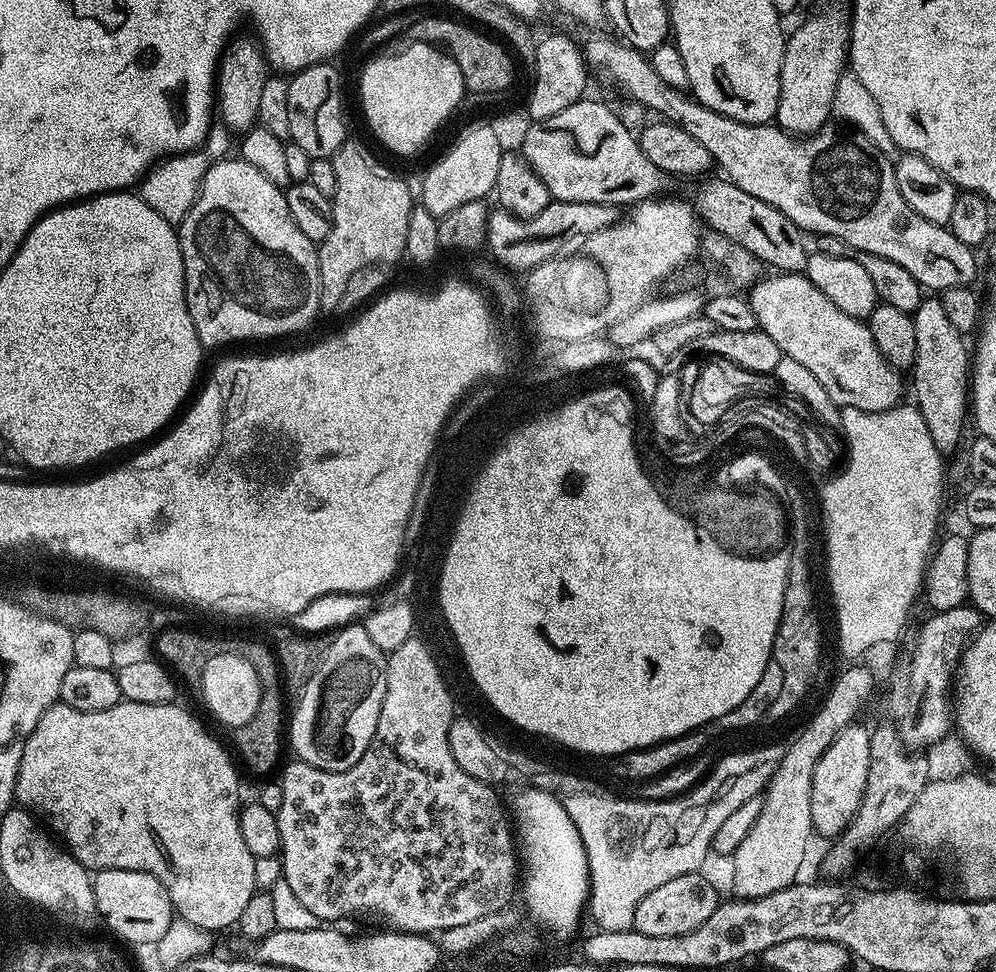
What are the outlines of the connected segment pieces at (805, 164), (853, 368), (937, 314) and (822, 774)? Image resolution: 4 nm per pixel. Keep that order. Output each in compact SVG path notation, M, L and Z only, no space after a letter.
M592 36L588 41L583 41L582 51L589 69L595 75L597 72L602 79L617 84L630 99L637 100L642 107L657 112L660 115L657 117L678 124L682 130L686 130L690 138L710 150L713 165L717 169L721 168L724 171L721 173L742 190L746 190L746 194L762 198L762 202L786 214L786 218L790 218L790 222L797 224L805 233L842 238L842 242L858 250L866 250L866 254L878 254L878 258L890 258L890 262L898 262L898 266L903 266L918 281L920 287L929 293L939 294L947 288L967 288L973 283L977 253L958 242L958 238L954 238L947 226L926 222L922 214L914 214L914 210L910 210L910 206L902 198L902 190L898 190L893 161L883 156L878 146L870 142L870 138L855 130L839 132L833 126L825 126L803 140L785 132L775 123L747 124L734 118L726 118L726 114L718 114L702 106L702 102L695 100L687 91L662 82L662 78L654 74L654 66L645 53L608 36Z
M799 272L768 275L750 289L757 329L770 334L783 355L806 366L826 386L826 394L834 403L841 408L881 412L897 407L905 399L906 384L900 381L901 373L882 358L874 334L864 320L842 314L814 282Z
M938 298L921 300L916 311L912 313L914 335L918 341L916 360L912 363L910 388L916 391L915 408L922 414L922 422L926 422L926 430L930 430L930 438L934 438L934 446L942 454L952 452L960 444L964 436L964 419L970 416L970 348L964 345L965 337L950 322L946 310L942 310L942 302Z
M860 722L844 728L834 742L818 758L814 766L814 782L810 790L810 818L817 837L835 838L846 830L846 826L858 814L862 794L866 790L866 774L870 774L871 731Z

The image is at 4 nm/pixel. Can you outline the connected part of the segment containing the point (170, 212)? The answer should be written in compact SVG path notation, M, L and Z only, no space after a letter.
M223 126L209 128L208 136L196 151L172 154L153 163L139 181L139 196L151 208L158 210L158 214L162 214L162 218L166 218L166 222L170 222L173 226L180 225L186 218L186 214L190 214L190 210L198 198L200 187L206 178L206 170L210 170L212 164L216 164L229 155L228 147L231 144L233 147L234 140L227 128Z

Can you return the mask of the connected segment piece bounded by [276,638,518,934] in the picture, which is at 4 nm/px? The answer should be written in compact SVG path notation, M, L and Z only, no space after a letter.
M413 638L402 642L402 646L398 646L398 650L387 653L386 659L386 694L382 698L382 714L378 714L378 726L374 730L374 738L370 738L370 746L366 746L366 754L362 754L362 758L358 758L358 762L354 762L354 766L350 766L350 770L342 770L341 772L327 772L321 768L310 766L304 760L292 758L288 765L283 765L282 771L279 773L278 782L282 786L282 806L278 806L276 811L276 821L278 822L278 834L280 835L280 867L282 869L282 878L289 883L290 889L294 892L294 897L310 910L310 913L317 916L320 922L340 922L336 920L344 920L347 916L352 916L355 912L369 912L372 916L377 916L380 920L389 920L391 927L397 932L418 932L421 934L439 934L450 930L450 926L466 926L466 922L478 922L478 918L486 918L493 916L496 912L505 911L509 907L508 904L512 900L512 895L518 892L518 844L514 839L514 828L510 823L509 813L500 805L500 800L496 797L497 789L491 784L483 784L478 782L478 778L470 778L470 774L466 774L462 770L462 766L458 766L458 762L454 762L454 754L450 754L450 744L448 735L450 734L450 726L454 719L454 711L452 712L452 696L448 693L448 688L444 685L444 676L441 665L435 656L426 650L426 643L423 639Z

